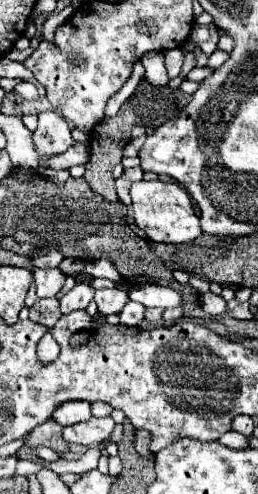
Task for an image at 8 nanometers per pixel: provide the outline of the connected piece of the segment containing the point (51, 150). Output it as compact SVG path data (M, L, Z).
M55 111L39 113L39 127L33 135L33 141L41 155L63 153L73 145L73 137L67 121Z

